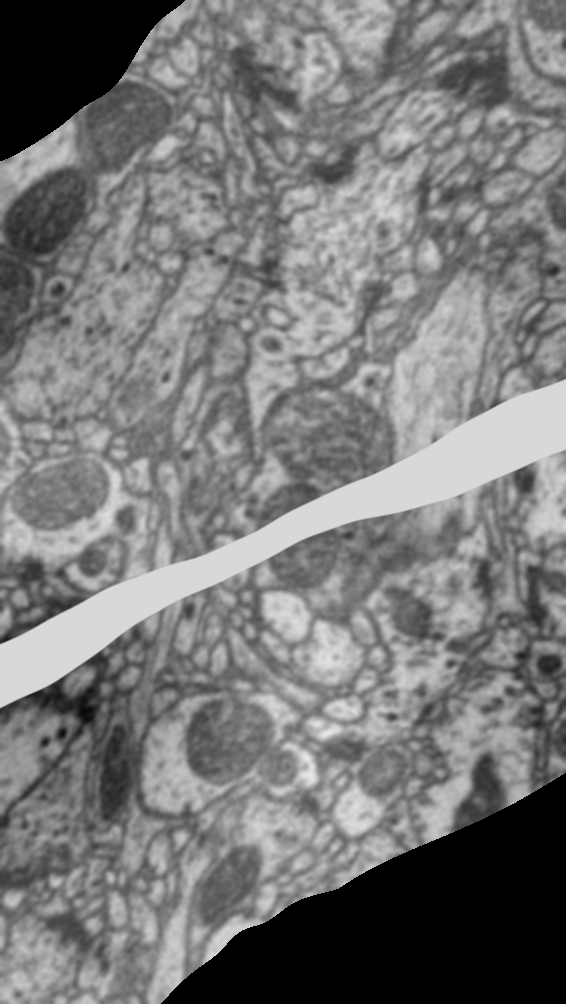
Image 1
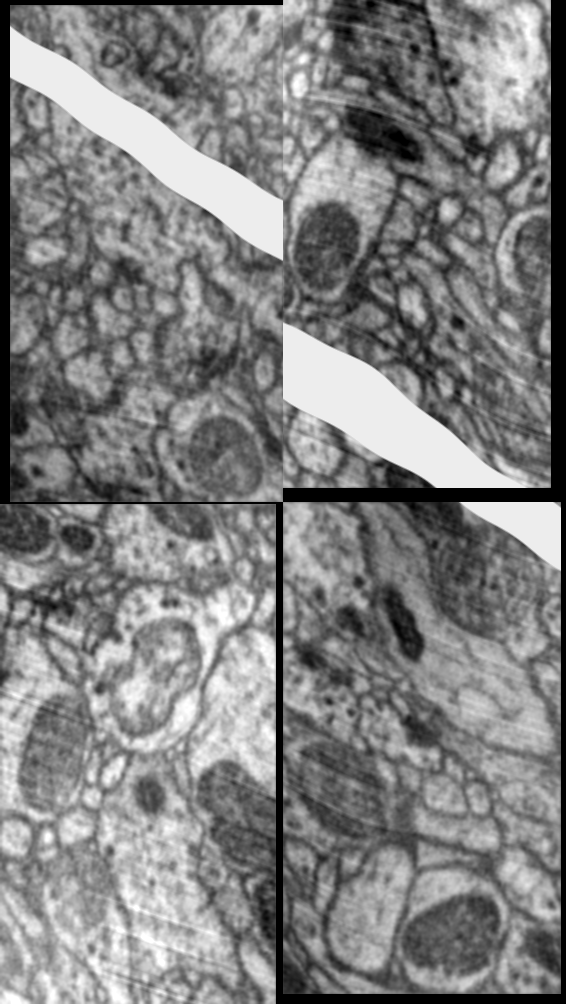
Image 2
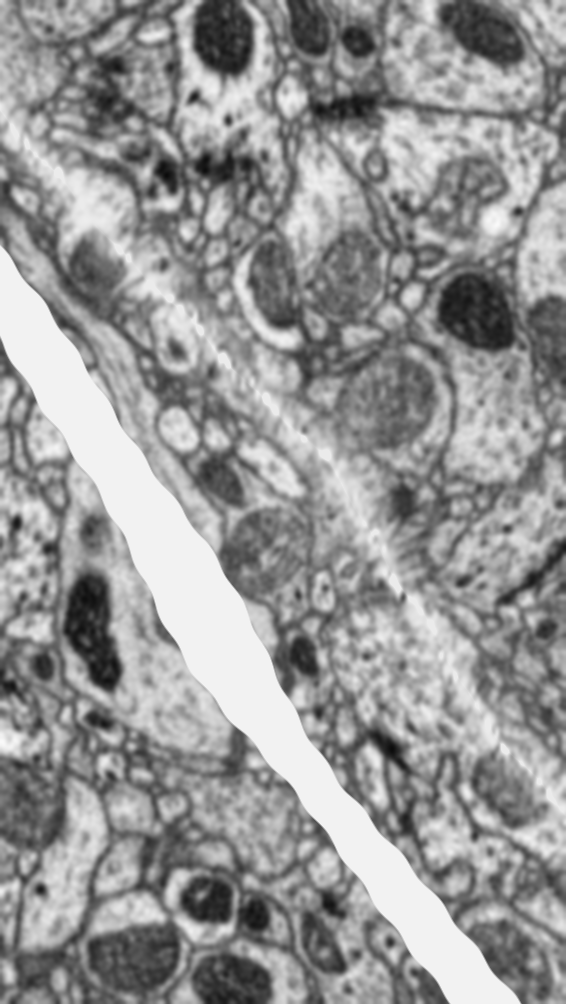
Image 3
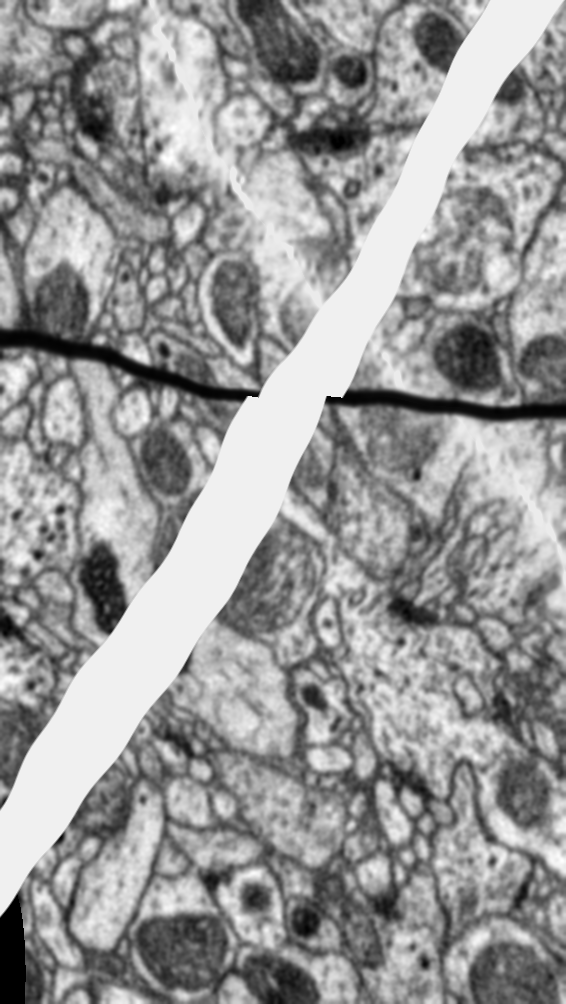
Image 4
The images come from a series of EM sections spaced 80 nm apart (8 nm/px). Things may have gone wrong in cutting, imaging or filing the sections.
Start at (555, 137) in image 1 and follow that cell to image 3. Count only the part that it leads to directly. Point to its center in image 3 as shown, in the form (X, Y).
(325, 869)

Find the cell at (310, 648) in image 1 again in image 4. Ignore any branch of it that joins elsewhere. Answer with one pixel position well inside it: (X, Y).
(64, 416)

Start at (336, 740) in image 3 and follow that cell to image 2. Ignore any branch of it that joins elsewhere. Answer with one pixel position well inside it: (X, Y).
(79, 234)

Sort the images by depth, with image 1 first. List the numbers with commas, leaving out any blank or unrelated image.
1, 2, 4, 3

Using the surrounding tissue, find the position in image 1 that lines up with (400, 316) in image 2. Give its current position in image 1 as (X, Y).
(227, 635)

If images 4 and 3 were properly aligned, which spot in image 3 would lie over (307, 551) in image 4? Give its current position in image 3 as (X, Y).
(303, 524)

